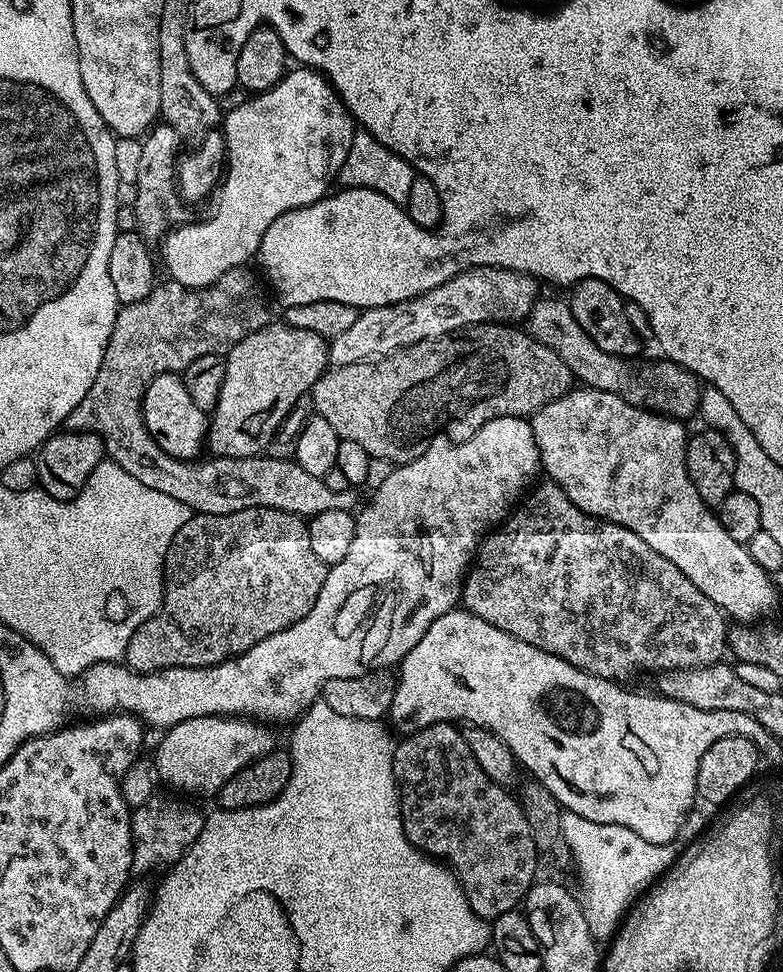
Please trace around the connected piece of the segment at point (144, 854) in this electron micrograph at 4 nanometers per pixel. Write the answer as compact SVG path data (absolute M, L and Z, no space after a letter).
M153 794L144 805L138 805L134 808L132 814L132 867L138 873L148 872L151 868L163 869L165 866L171 866L188 851L189 844L193 844L198 838L198 834L204 825L205 813L199 812L192 804L187 804L184 800L175 800L175 795L159 796Z

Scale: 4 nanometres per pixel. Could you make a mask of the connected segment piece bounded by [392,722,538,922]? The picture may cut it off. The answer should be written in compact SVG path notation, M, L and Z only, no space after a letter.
M455 723L431 724L425 728L417 728L411 734L405 736L408 737L401 744L399 741L393 747L392 769L394 770L396 787L400 790L400 817L402 818L402 826L404 827L406 838L418 851L443 862L456 873L456 879L459 880L460 885L464 888L464 893L470 904L470 910L474 910L474 914L478 914L481 920L491 922L497 916L513 911L523 901L524 897L528 895L528 889L532 887L537 879L536 860L538 861L534 838L530 834L530 826L526 822L526 814L520 809L519 799L513 793L511 796L508 793L511 791L505 785L496 784L490 778L486 778L482 766L478 766L478 762L474 762L474 754L470 754L470 746L466 746L466 738L463 731Z

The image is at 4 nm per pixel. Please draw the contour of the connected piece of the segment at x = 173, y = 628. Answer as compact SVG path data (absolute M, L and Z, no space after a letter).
M247 508L234 514L194 514L174 534L164 556L164 600L149 620L134 630L123 663L132 671L205 668L250 650L262 638L286 630L314 606L329 565L314 554L305 517L273 508Z

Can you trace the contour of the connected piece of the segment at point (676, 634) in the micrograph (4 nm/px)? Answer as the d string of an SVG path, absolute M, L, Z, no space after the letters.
M551 482L543 483L537 483L523 497L519 507L499 527L489 532L484 537L484 541L480 543L476 550L474 563L469 567L464 578L463 607L478 618L490 622L490 626L498 626L498 630L506 630L506 634L514 634L514 638L522 642L530 642L530 646L538 646L570 662L576 668L581 668L583 672L589 672L591 676L601 676L607 680L624 682L627 676L632 676L635 672L675 674L686 672L689 668L708 668L712 664L721 663L723 656L720 655L726 652L729 625L720 607L710 602L710 598L706 598L706 594L702 594L702 590L698 590L698 586L694 586L694 582L690 582L690 578L686 578L686 574L682 574L682 570L678 570L674 562L662 558L658 550L650 550L650 546L646 546L646 542L638 538L638 534L609 520L602 520L599 516L591 516L578 510L578 506L574 506L574 502L568 500L568 495L559 486Z

